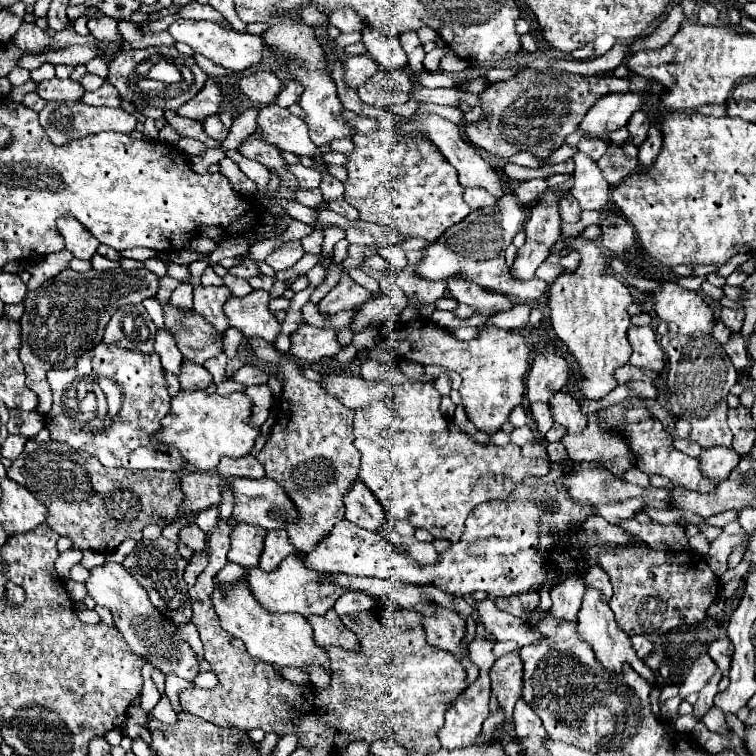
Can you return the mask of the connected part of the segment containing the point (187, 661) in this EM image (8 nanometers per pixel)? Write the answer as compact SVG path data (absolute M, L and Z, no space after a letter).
M104 562L102 566L90 568L90 576L84 586L96 604L108 608L112 616L116 616L116 628L126 638L130 650L134 650L138 656L144 656L156 668L162 668L164 674L176 674L188 682L194 680L198 674L198 660L194 652L182 638L176 640L176 626L170 626L170 622L158 614L158 610L150 604L142 584L128 570L124 570L120 562Z

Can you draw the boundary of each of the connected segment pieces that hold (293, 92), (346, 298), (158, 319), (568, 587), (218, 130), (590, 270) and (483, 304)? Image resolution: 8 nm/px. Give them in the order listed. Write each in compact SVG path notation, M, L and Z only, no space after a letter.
M288 80L284 90L278 94L278 102L276 104L282 106L282 108L288 108L290 104L298 102L300 94L302 94L302 84L298 80Z
M350 276L342 278L318 304L318 312L324 316L334 316L340 310L350 310L350 308L360 308L372 298L372 294L356 284Z
M155 297L148 298L142 302L147 312L150 314L157 330L164 327L164 315L163 309L158 300Z
M570 574L566 580L558 582L550 592L552 602L554 602L552 614L558 620L576 620L584 590L586 590L586 584L580 574Z
M210 116L210 118L202 120L202 128L204 128L204 132L206 132L210 138L214 138L214 140L218 140L218 142L222 142L222 140L226 138L226 134L228 134L228 130L222 126L222 122L220 122L218 116Z
M560 236L558 242L562 244L562 252L578 252L580 264L576 270L562 272L548 288L552 328L578 360L578 386L582 396L600 400L616 388L614 370L630 358L626 328L630 326L628 306L632 304L632 294L628 286L610 272L608 260L592 240L582 236Z
M448 280L448 292L458 302L476 308L476 312L498 314L498 312L508 312L512 308L512 302L508 300L508 296L484 290L478 284L472 284L466 280Z

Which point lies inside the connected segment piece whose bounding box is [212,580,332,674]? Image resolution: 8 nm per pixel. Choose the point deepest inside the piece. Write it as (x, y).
(283, 639)

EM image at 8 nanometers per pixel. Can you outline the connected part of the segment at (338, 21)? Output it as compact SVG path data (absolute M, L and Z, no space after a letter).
M338 8L328 16L330 24L340 28L342 32L354 32L354 30L364 30L366 22L362 22L362 18L358 18L358 14L354 14L354 10L350 8Z

